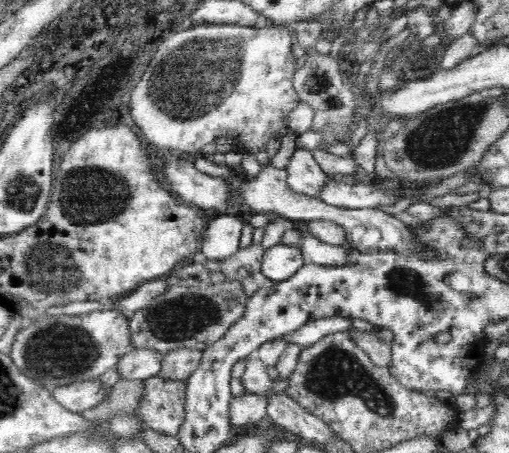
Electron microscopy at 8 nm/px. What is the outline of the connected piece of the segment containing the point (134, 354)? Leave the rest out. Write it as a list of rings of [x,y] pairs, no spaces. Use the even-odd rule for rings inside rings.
[[[132,347],[117,363],[122,378],[147,380],[161,371],[165,354],[155,349]]]

